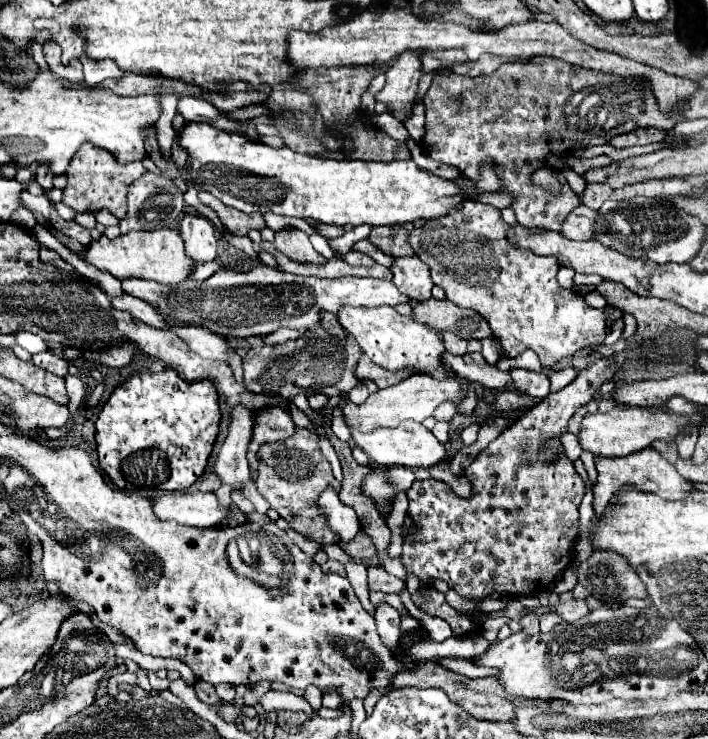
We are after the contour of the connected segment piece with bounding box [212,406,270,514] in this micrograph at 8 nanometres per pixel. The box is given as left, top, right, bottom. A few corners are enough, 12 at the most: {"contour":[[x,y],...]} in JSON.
{"contour":[[232,412],[230,432],[216,456],[214,474],[236,486],[256,508],[270,504],[248,472],[252,414]]}

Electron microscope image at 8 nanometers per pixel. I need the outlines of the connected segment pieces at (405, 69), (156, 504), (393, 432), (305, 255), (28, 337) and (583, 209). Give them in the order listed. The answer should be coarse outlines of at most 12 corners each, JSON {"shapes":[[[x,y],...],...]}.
{"shapes":[[[402,54],[386,70],[376,100],[404,122],[414,108],[420,58]],[[212,492],[152,498],[158,520],[212,528],[228,518]],[[414,420],[360,432],[354,444],[378,466],[428,468],[448,458]],[[294,226],[274,232],[274,246],[296,262],[326,262],[308,234]],[[16,332],[16,340],[30,354],[48,350],[38,334]],[[580,204],[566,216],[560,234],[590,240],[596,210]]]}

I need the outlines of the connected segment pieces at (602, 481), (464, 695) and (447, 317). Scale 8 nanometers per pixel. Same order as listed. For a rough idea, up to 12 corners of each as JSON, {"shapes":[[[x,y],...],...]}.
{"shapes":[[[654,448],[594,456],[600,516],[624,484],[684,498],[692,484]],[[418,664],[394,688],[442,688],[478,720],[508,722],[514,700],[496,678]],[[450,300],[416,302],[414,320],[464,340],[492,334],[478,312]]]}

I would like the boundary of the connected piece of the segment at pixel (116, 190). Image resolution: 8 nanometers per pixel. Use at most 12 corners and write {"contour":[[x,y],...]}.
{"contour":[[84,144],[66,170],[62,204],[126,216],[146,168]]}

